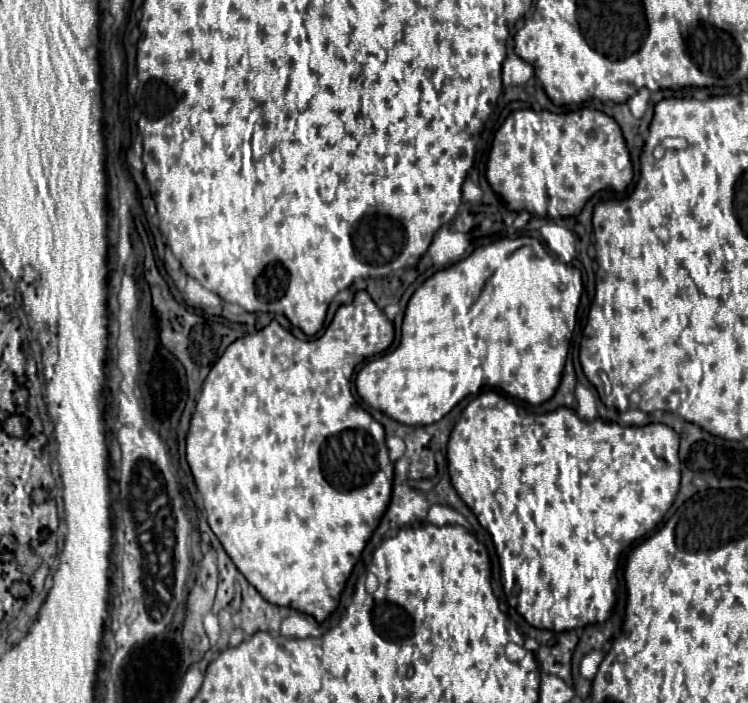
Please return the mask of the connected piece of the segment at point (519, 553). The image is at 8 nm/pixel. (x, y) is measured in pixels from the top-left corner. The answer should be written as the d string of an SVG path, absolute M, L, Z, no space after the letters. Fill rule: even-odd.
M485 391L469 401L465 411L461 413L461 419L451 431L449 445L447 445L447 463L449 463L449 475L451 483L457 491L457 495L465 501L465 505L475 513L481 527L485 527L495 543L495 551L499 555L503 589L510 607L516 609L525 617L525 621L537 629L549 629L549 631L571 631L581 629L587 625L603 623L611 617L615 603L617 603L617 567L621 555L639 539L643 539L647 533L651 533L665 517L669 507L673 505L673 499L679 491L681 481L681 461L678 456L679 435L661 423L649 423L645 427L621 427L617 423L609 423L603 419L595 419L591 423L581 421L575 411L567 407L559 407L545 415L533 415L525 409L519 409L513 401L509 401L505 395L497 391ZM517 595L518 600L511 600Z

